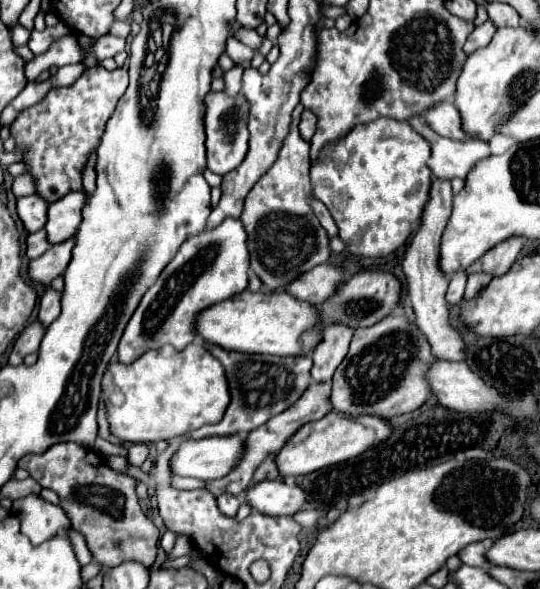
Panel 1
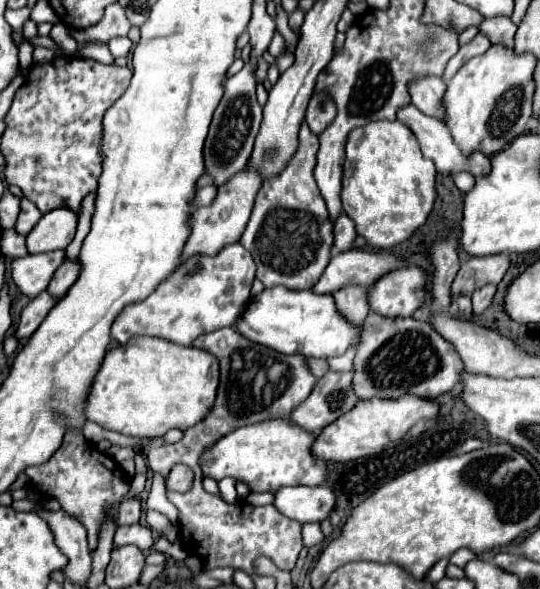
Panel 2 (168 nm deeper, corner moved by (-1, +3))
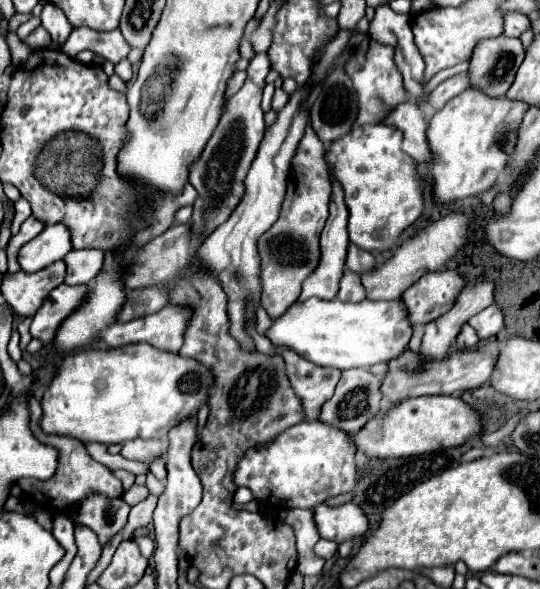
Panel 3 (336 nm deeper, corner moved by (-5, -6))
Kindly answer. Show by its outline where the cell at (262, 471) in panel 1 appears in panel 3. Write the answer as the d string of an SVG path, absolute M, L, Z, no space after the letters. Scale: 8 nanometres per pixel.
M300 422L284 430L266 446L246 452L234 474L238 486L252 490L254 498L270 506L314 508L324 500L352 492L356 486L356 452L352 434L324 422Z

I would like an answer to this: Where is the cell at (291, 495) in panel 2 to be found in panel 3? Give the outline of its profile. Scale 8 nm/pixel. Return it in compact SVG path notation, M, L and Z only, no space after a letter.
M354 502L336 508L320 504L314 508L314 522L320 536L326 540L334 540L336 544L362 538L370 526L366 512Z

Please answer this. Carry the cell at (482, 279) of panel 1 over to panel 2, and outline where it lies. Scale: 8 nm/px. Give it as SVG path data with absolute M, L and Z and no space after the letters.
M484 285L472 293L472 307L474 307L476 315L482 313L490 305L494 293L496 293L496 285Z

